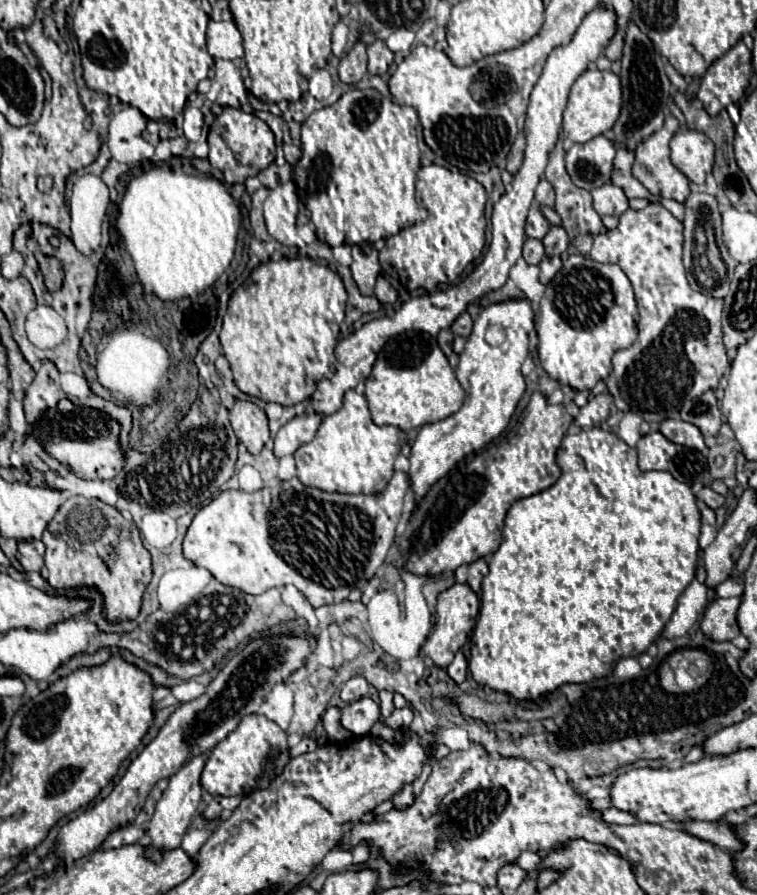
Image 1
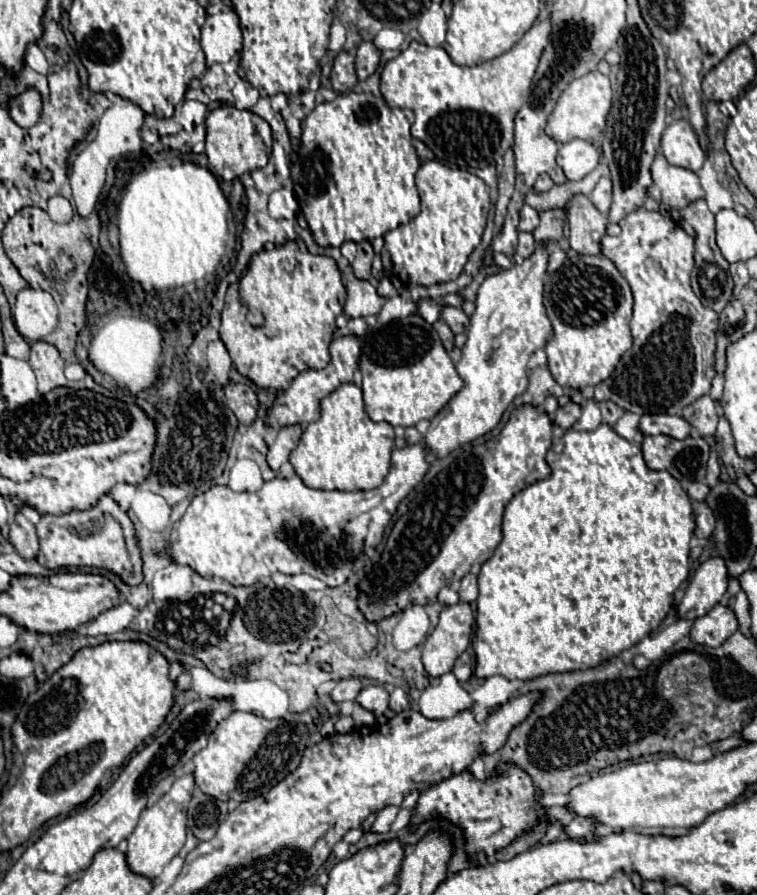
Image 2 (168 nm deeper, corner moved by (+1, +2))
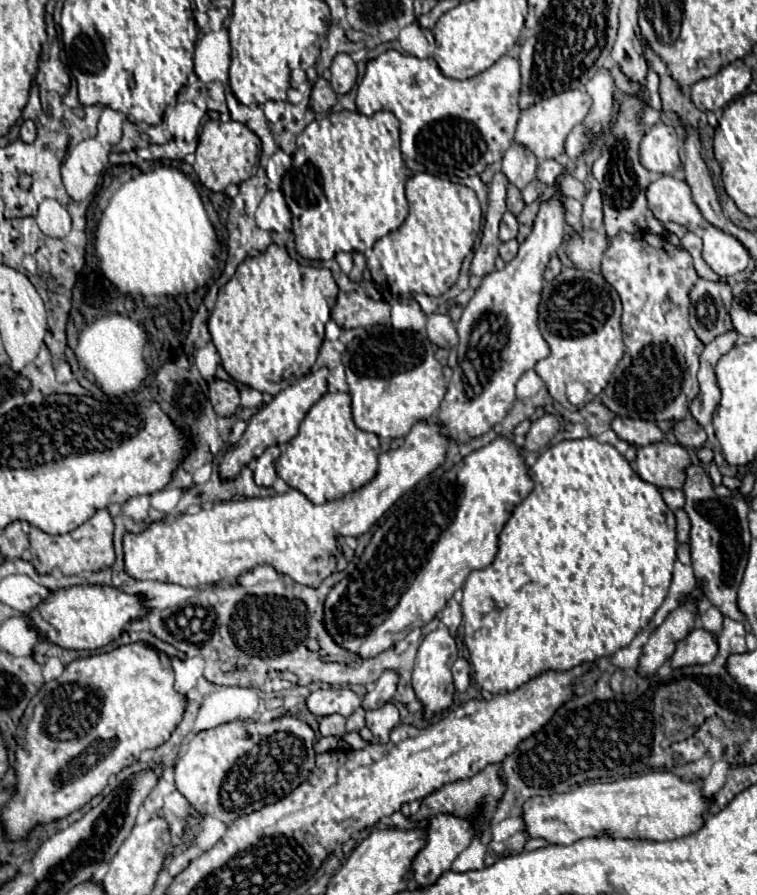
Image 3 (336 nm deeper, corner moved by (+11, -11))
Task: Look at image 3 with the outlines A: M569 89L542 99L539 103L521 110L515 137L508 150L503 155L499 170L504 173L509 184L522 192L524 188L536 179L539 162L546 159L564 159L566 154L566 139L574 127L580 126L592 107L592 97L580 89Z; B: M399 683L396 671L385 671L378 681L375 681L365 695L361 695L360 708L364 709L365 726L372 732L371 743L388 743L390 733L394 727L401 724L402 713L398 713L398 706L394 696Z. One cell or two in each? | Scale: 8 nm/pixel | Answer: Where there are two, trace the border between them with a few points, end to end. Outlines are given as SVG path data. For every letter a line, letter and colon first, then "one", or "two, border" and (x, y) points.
A: two, border (514, 140), (527, 146), (539, 161)
B: two, border (393, 700), (390, 699), (380, 708), (366, 711)

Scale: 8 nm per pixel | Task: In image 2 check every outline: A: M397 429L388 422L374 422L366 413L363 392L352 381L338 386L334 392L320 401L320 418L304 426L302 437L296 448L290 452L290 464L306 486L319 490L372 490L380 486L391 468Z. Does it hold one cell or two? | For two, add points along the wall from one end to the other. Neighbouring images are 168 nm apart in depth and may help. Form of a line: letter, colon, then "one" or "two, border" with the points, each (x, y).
A: one

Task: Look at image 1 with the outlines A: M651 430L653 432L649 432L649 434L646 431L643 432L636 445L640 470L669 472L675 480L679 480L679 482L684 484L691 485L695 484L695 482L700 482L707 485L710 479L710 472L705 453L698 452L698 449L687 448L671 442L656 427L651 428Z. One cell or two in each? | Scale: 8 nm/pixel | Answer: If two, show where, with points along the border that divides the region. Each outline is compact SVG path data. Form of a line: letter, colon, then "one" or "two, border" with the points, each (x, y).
A: one

